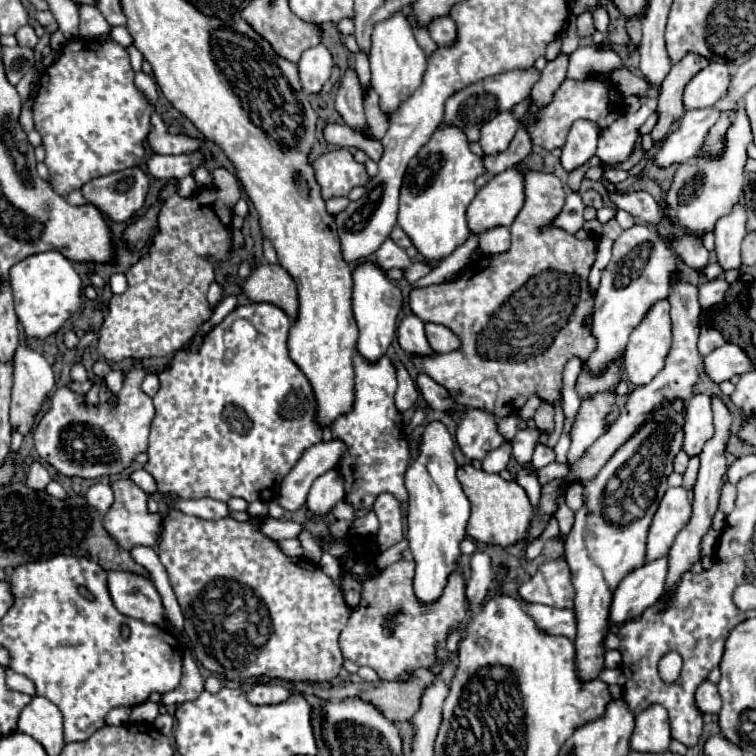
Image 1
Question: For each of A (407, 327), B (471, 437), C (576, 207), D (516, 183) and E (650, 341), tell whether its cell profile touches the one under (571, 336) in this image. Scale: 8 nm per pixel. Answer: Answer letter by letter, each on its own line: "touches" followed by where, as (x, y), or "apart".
A: touches (423, 356)
B: touches (484, 409)
C: touches (559, 227)
D: touches (524, 198)
E: touches (623, 368)

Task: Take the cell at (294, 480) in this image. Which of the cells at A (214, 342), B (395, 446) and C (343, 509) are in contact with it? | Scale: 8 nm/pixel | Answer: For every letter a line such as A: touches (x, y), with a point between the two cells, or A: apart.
A: touches (293, 467)
B: touches (346, 450)
C: apart

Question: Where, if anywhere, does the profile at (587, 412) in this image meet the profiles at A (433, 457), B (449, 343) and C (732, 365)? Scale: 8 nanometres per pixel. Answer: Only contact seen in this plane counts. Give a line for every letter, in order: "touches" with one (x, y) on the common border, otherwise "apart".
A: apart
B: apart
C: apart

